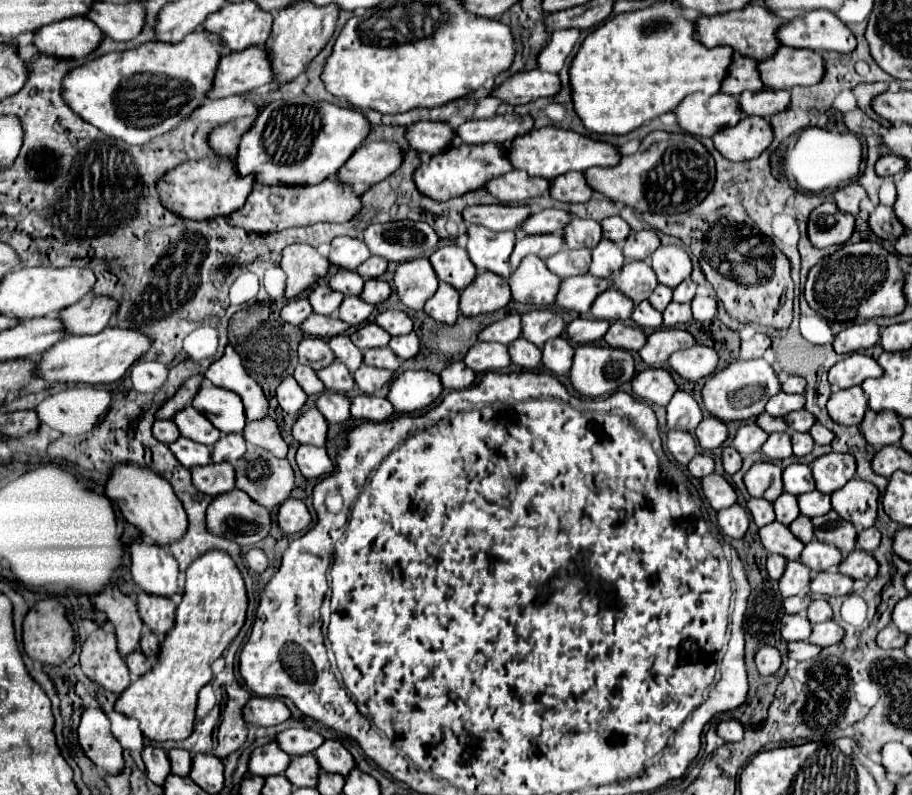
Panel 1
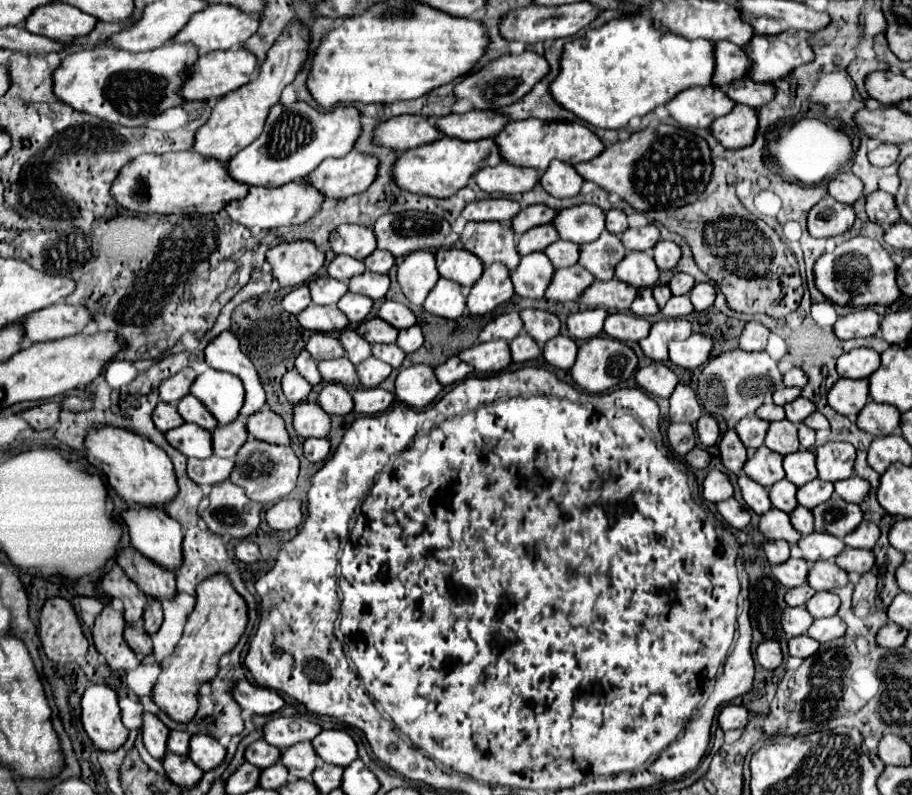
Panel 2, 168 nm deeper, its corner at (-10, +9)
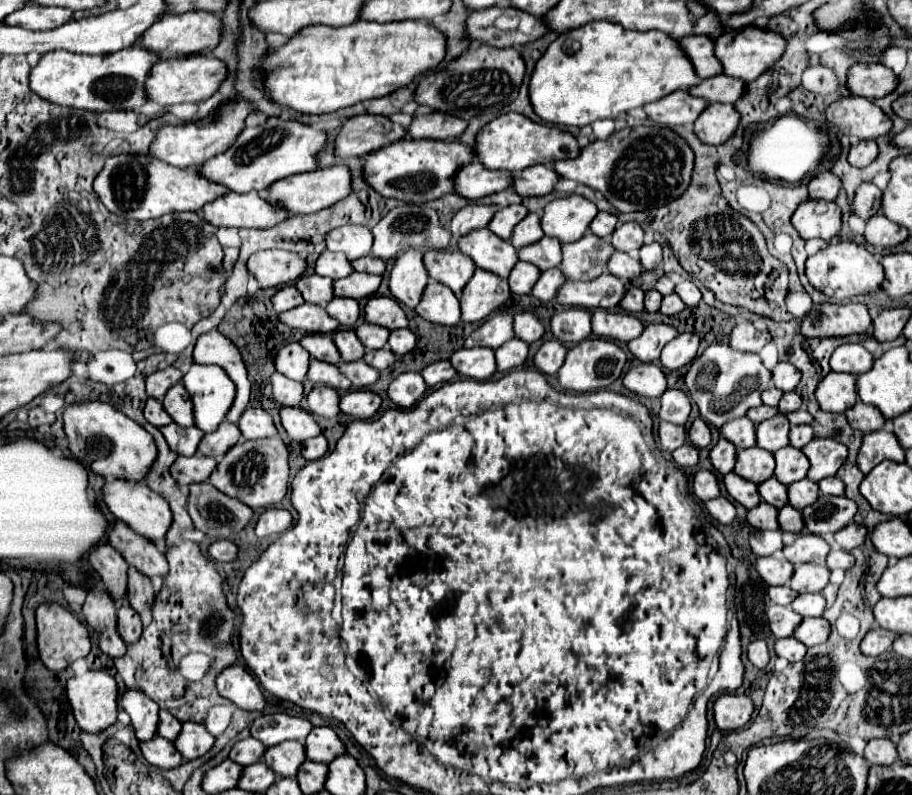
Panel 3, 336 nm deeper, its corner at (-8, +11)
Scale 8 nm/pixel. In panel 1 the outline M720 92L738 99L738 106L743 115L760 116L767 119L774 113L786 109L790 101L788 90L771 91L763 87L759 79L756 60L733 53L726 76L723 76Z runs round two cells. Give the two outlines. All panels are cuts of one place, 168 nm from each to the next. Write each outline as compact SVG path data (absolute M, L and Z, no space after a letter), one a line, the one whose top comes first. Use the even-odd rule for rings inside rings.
M733 53L726 76L723 76L721 82L720 92L737 97L744 91L756 92L763 88L756 60Z
M763 88L756 92L744 91L737 96L738 106L743 115L760 116L767 119L774 113L786 109L790 101L790 94L791 92L788 90L771 91L769 88Z

